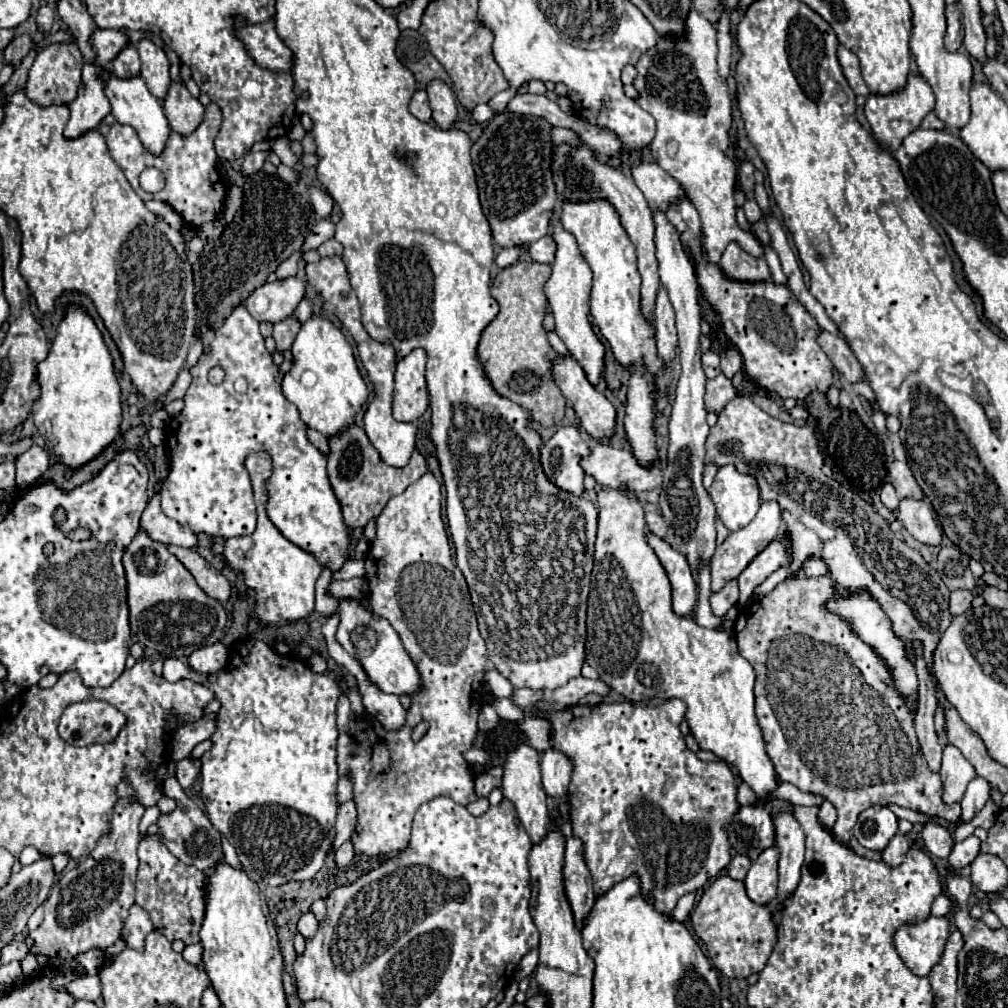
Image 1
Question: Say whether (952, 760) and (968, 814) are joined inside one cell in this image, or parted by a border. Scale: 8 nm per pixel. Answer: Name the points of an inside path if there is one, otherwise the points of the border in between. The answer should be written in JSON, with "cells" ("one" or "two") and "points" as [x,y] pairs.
{"cells":"two","points":[[960,803],[962,801],[962,798],[964,797],[967,785],[974,778],[977,778],[977,776]]}

